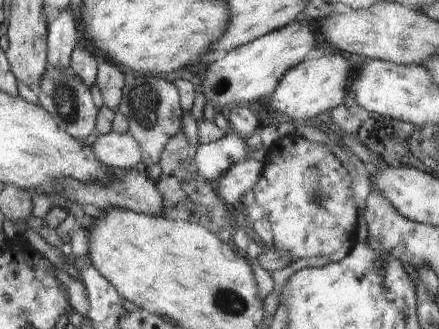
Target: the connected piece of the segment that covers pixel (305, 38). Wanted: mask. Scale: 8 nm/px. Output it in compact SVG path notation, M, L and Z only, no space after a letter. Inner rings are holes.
M312 21L296 22L211 58L201 87L207 102L214 104L216 113L224 113L226 105L239 107L244 103L250 106L268 95L271 96L286 73L300 64L310 51L314 51L314 28L316 23Z

